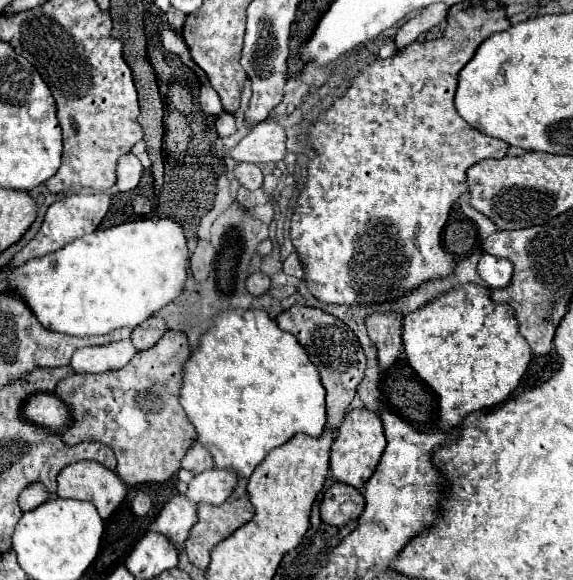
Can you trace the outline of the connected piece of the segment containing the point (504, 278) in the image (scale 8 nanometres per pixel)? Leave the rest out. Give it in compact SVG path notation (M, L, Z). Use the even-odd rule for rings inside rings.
M483 254L477 266L479 276L491 286L491 288L505 288L511 280L513 264L505 258L495 258L491 254Z

